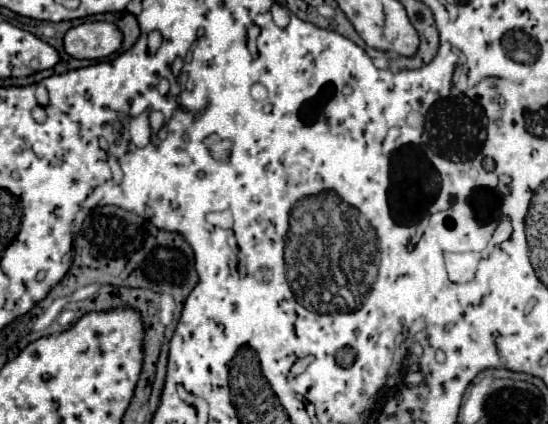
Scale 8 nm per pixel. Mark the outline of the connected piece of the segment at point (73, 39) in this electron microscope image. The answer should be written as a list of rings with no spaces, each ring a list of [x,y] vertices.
[[[83,22],[67,30],[63,48],[77,60],[99,60],[117,52],[121,46],[121,34],[109,22]]]

